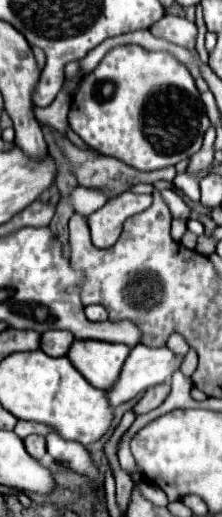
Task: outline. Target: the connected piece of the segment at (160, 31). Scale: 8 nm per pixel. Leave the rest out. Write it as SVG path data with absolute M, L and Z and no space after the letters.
M164 16L158 20L150 32L156 38L168 40L172 44L184 46L184 48L194 48L196 44L196 24L186 20L186 18L176 18L176 16Z

